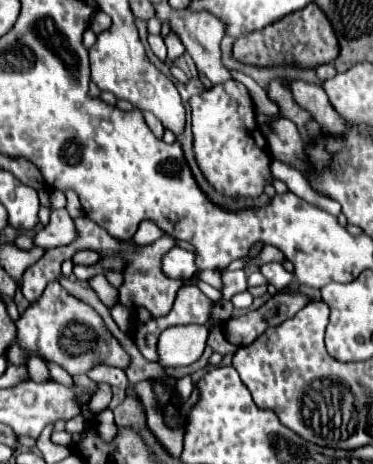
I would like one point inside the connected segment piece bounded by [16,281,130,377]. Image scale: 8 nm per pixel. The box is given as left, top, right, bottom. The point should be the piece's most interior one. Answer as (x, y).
(42, 327)

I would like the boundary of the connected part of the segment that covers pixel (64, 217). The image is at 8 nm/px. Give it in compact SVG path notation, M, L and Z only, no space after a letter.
M56 209L50 215L50 223L36 235L34 243L40 247L60 247L60 245L70 245L78 237L76 225L72 217L68 215L66 209Z

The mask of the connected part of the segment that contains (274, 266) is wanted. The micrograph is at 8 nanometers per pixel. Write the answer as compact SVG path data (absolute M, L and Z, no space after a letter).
M264 263L260 271L270 281L270 285L274 285L276 289L286 289L286 285L294 279L294 275L288 273L280 263Z

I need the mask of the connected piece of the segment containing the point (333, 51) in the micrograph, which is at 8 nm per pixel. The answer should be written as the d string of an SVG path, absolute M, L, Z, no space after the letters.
M310 3L308 7L294 11L292 15L286 15L278 19L276 23L242 35L234 43L234 57L240 63L256 63L256 65L284 65L284 63L296 63L302 67L318 67L322 63L332 63L338 57L338 39L328 23L328 17L324 11L316 5Z

